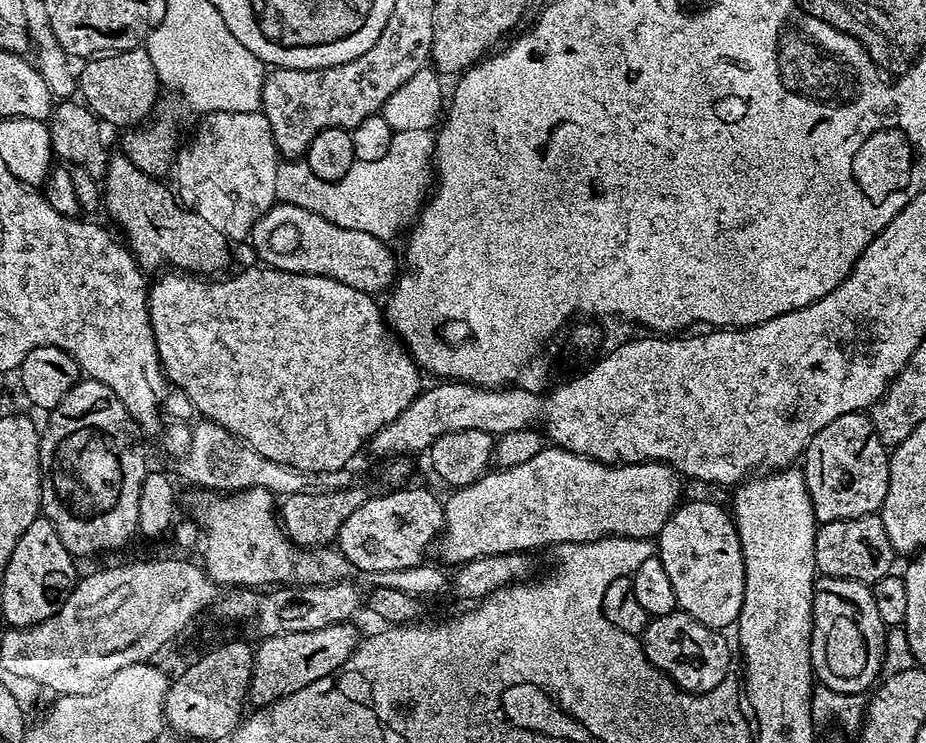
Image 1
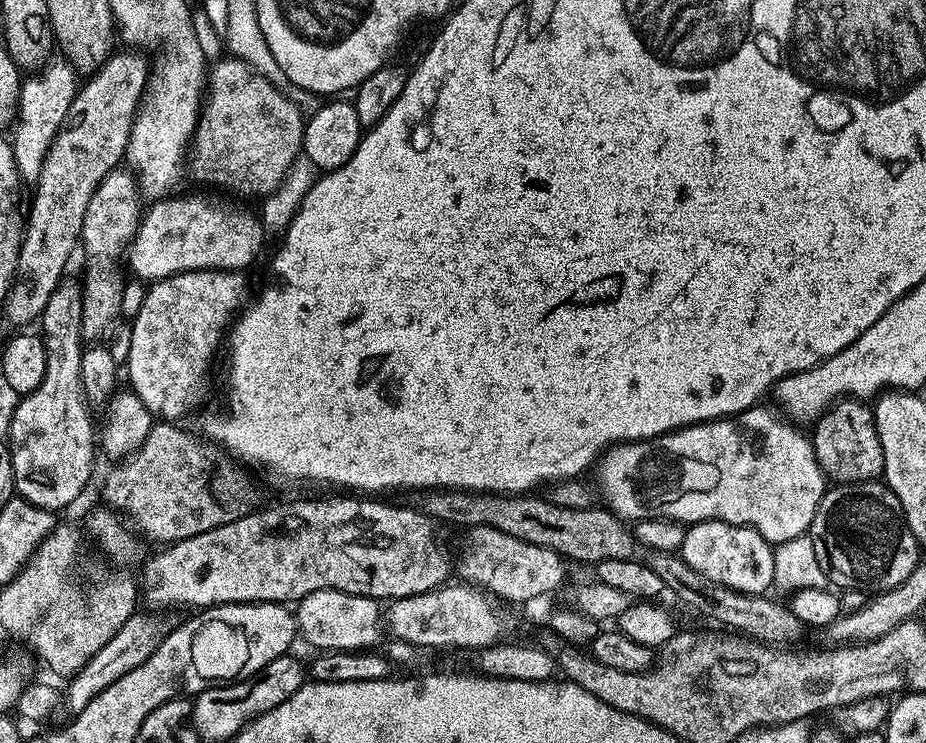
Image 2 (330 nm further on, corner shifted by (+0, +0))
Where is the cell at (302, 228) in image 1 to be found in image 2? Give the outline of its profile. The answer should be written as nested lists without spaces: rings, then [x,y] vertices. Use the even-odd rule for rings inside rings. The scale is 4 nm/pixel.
[[[169,195],[157,200],[143,213],[140,229],[126,253],[131,275],[145,282],[167,280],[180,272],[194,270],[248,270],[252,255],[264,244],[264,225],[255,215],[216,196]]]

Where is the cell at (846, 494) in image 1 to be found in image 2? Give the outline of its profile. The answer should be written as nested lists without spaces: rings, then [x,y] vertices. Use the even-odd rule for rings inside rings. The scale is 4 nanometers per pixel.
[[[844,398],[832,405],[810,432],[812,449],[824,470],[825,477],[836,484],[857,484],[863,480],[874,480],[884,475],[882,442],[878,438],[876,413],[868,408],[863,399]]]

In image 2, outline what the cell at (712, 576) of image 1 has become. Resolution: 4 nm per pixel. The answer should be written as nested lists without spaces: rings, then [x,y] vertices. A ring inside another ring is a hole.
[[[703,520],[700,524],[691,525],[685,531],[684,541],[678,555],[684,559],[698,574],[704,574],[713,582],[732,588],[734,591],[745,592],[750,596],[763,596],[767,588],[773,587],[774,548],[758,530],[747,528],[744,524],[727,524],[721,520]]]

